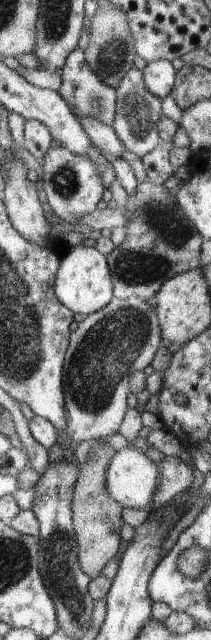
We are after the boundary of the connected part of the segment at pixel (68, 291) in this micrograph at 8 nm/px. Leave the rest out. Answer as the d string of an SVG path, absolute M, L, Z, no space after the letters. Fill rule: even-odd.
M84 244L73 248L61 248L61 261L55 280L55 295L57 299L74 314L89 315L105 307L113 298L111 272L103 255L95 248L88 248Z

